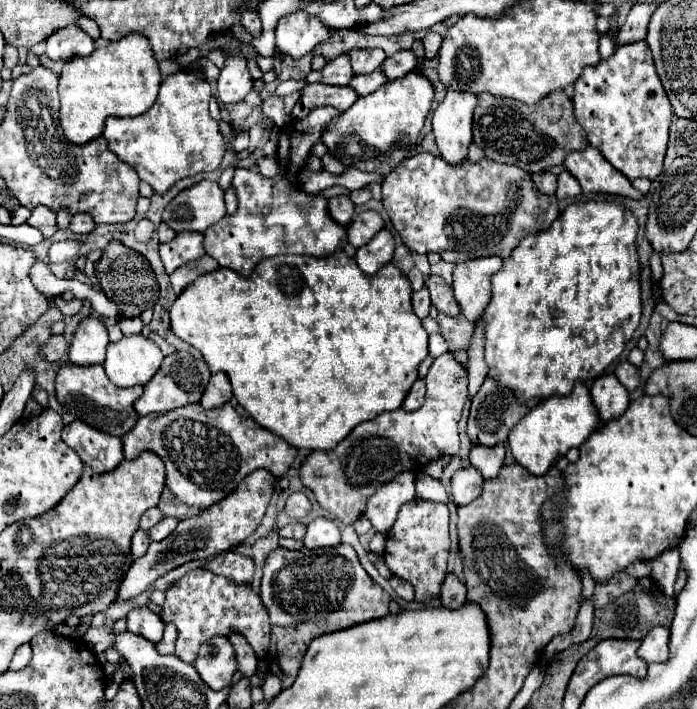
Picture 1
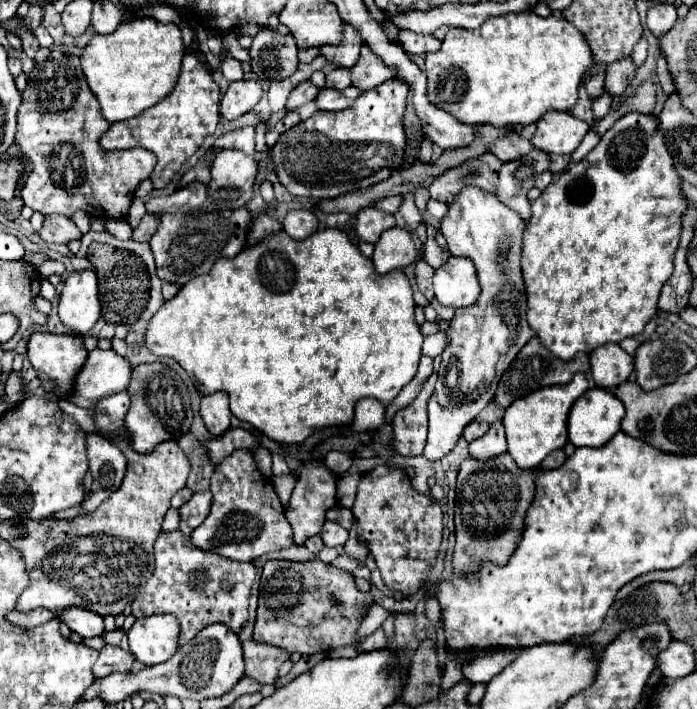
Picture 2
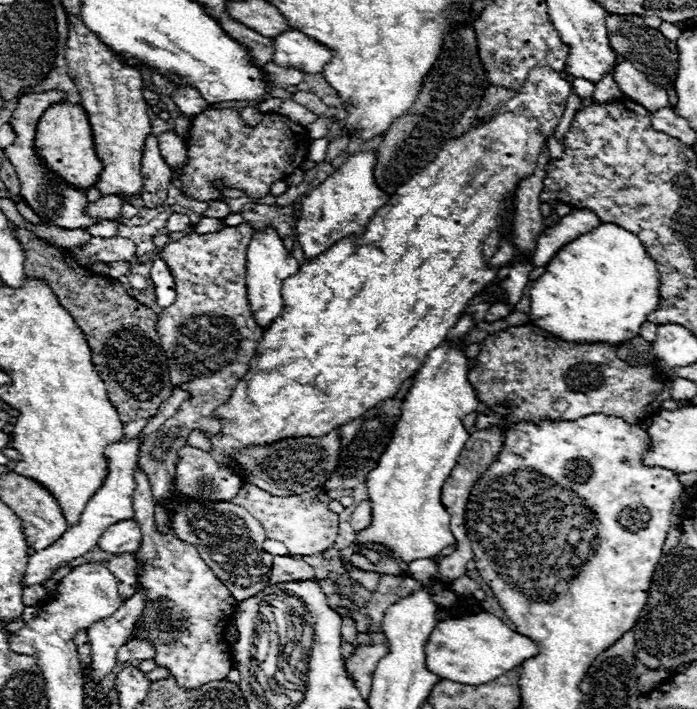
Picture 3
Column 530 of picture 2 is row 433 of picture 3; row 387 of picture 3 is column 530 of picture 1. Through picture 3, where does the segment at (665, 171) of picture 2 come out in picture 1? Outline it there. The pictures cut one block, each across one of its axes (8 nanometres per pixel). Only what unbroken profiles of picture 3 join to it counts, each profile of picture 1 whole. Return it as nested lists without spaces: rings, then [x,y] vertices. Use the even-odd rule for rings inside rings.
[[[570,204],[548,230],[524,238],[512,252],[512,258],[504,260],[502,270],[492,276],[492,300],[480,320],[484,324],[488,378],[496,380],[502,390],[510,390],[518,404],[526,404],[532,398],[546,400],[552,396],[568,396],[576,380],[594,380],[622,354],[642,314],[638,284],[640,264],[634,246],[636,232],[636,218],[620,204]]]

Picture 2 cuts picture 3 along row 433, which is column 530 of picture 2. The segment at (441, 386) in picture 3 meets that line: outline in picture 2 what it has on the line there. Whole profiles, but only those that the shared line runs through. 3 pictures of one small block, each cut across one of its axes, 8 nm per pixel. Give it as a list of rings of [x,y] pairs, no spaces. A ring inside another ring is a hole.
[[[578,372],[566,386],[548,386],[544,390],[536,390],[534,394],[528,394],[512,402],[512,406],[506,410],[502,418],[502,424],[506,428],[508,454],[522,470],[536,468],[552,450],[564,448],[564,444],[568,442],[568,430],[566,430],[568,410],[586,390],[588,380],[584,374]]]

